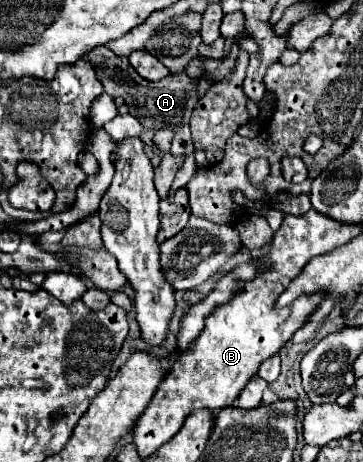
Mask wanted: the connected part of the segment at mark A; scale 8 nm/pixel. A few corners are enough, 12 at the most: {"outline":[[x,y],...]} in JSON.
{"outline":[[106,46],[82,56],[104,92],[124,98],[146,130],[172,130],[192,154],[190,116],[200,80],[150,82]]}

